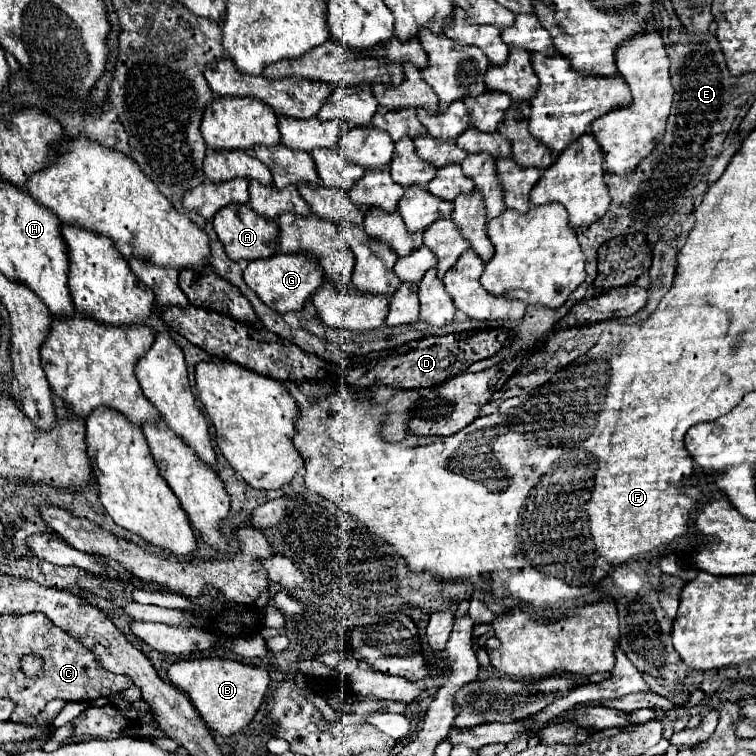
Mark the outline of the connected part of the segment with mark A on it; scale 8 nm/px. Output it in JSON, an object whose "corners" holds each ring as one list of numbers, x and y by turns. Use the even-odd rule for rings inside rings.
{"corners":[[230,204,224,206,212,220,214,230,224,244,224,250,230,260,258,260,258,258,270,258,276,254,276,242,278,242,278,226,276,222,266,222,266,218,258,218,248,206,242,204]]}

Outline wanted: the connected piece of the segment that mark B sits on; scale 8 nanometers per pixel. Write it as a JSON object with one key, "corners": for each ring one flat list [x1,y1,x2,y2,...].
{"corners":[[226,658,180,660,168,668,168,680,190,698,206,726,220,736,232,736,252,722,270,684,266,670]]}

